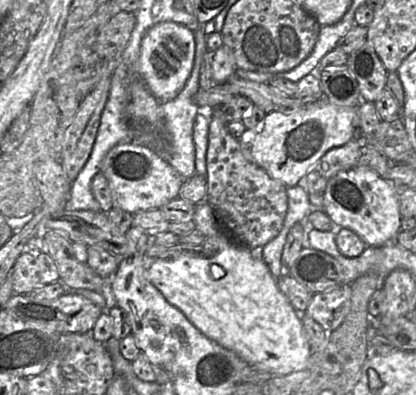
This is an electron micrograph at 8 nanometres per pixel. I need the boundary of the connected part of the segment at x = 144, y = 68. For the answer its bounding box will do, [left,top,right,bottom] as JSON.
[139,22,195,102]

